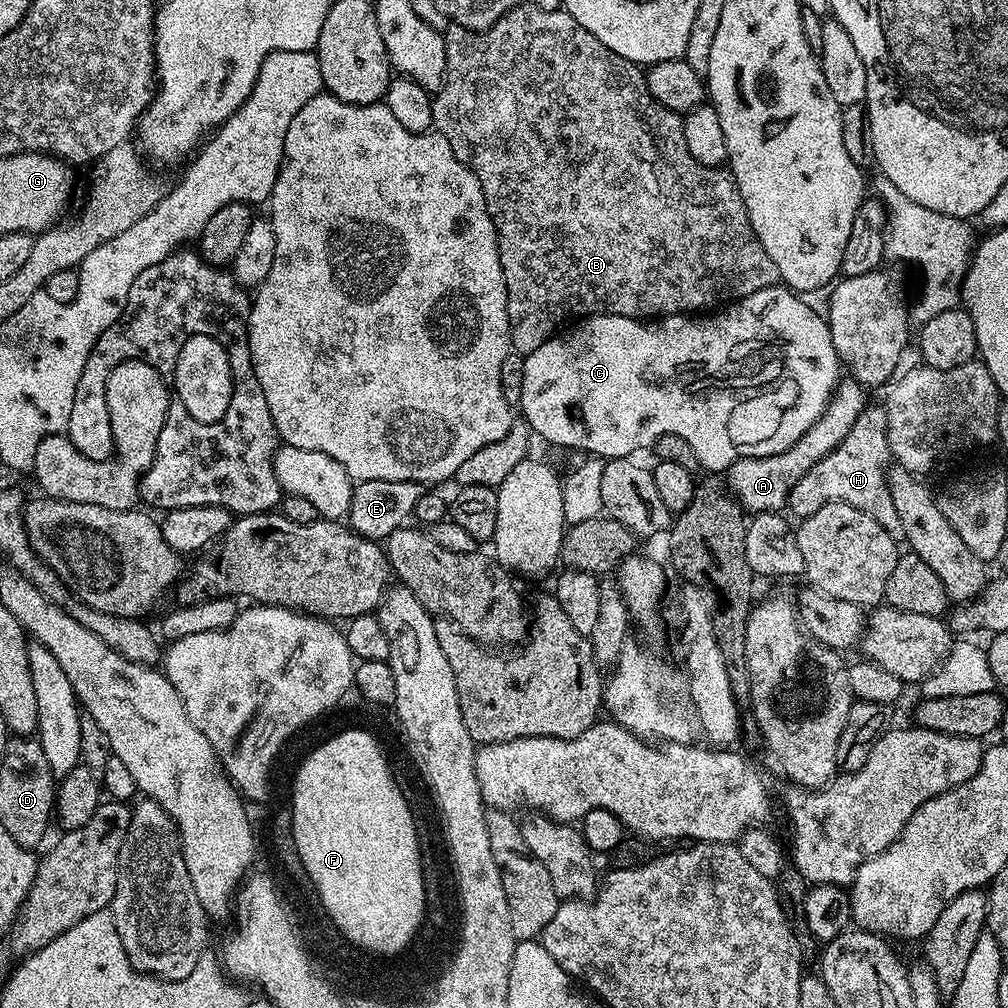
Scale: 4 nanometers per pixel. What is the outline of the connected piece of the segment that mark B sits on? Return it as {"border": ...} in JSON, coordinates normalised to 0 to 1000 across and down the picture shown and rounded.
{"border":[[[517,2],[513,8],[507,8],[501,16],[494,18],[494,22],[490,22],[484,28],[473,30],[471,28],[460,28],[456,24],[445,23],[444,28],[438,35],[440,37],[440,45],[442,46],[442,69],[440,70],[438,85],[431,92],[429,122],[432,130],[436,131],[437,134],[443,137],[446,141],[446,145],[450,149],[454,161],[462,164],[472,174],[474,181],[478,185],[478,192],[482,196],[484,211],[492,225],[492,239],[494,240],[494,248],[496,249],[496,263],[500,269],[500,279],[502,280],[504,314],[506,315],[506,323],[508,324],[507,348],[514,349],[519,354],[525,353],[539,337],[545,337],[547,333],[553,332],[561,324],[560,317],[567,319],[572,315],[578,315],[580,313],[628,313],[631,317],[637,317],[640,315],[658,315],[676,312],[694,312],[699,308],[709,307],[706,306],[709,302],[718,304],[723,300],[740,296],[752,288],[771,285],[775,281],[772,264],[768,264],[768,260],[764,257],[764,252],[760,252],[756,240],[750,238],[748,228],[744,224],[744,212],[740,212],[740,200],[736,200],[736,192],[732,188],[730,179],[726,175],[725,170],[715,169],[714,167],[697,167],[688,157],[688,153],[685,153],[685,149],[681,145],[678,118],[672,112],[666,111],[661,105],[654,103],[645,93],[640,68],[636,64],[625,62],[613,54],[609,54],[609,50],[597,46],[597,42],[593,42],[593,38],[589,38],[589,34],[585,34],[585,30],[581,30],[581,26],[574,24],[564,12],[559,10],[554,12],[534,10],[534,6],[530,6],[527,2]]]}

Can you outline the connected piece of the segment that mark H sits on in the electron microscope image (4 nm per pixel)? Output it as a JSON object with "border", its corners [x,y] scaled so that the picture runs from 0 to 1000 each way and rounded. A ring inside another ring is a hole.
{"border":[[[859,403],[847,423],[843,423],[843,431],[835,435],[835,438],[815,458],[809,460],[801,470],[788,482],[782,491],[781,507],[787,513],[797,514],[804,510],[812,510],[815,502],[835,498],[839,502],[847,502],[855,506],[855,510],[863,510],[883,534],[896,537],[895,517],[891,514],[891,506],[887,506],[887,494],[883,494],[881,481],[881,465],[885,456],[884,442],[881,441],[881,407],[880,404],[865,405]]]}

